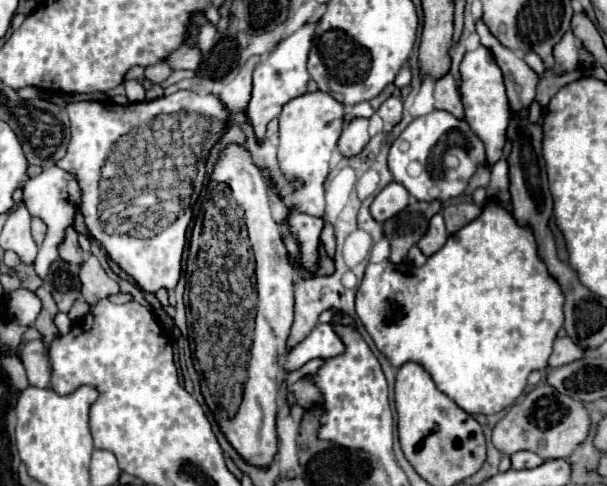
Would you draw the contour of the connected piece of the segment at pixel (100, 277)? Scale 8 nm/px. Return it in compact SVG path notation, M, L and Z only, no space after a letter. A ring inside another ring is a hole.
M88 257L88 261L82 265L80 281L82 281L82 297L86 299L88 305L94 305L104 297L120 293L118 283L106 275L96 257Z

